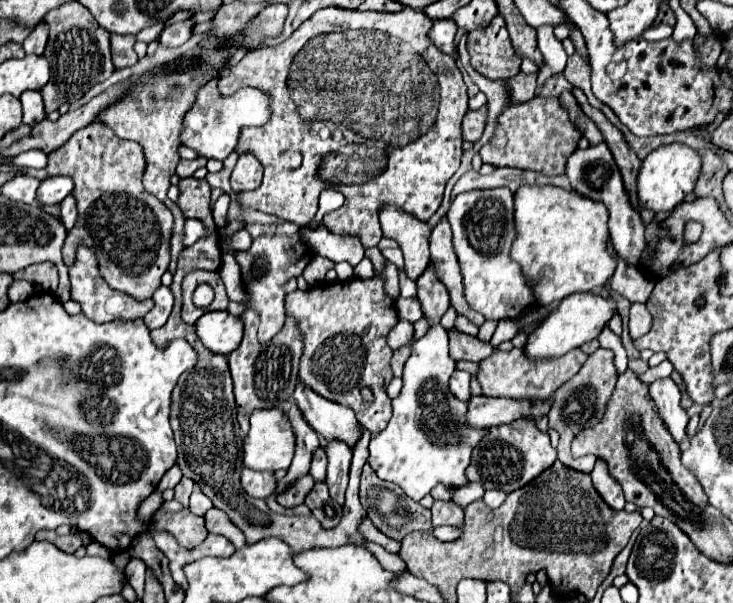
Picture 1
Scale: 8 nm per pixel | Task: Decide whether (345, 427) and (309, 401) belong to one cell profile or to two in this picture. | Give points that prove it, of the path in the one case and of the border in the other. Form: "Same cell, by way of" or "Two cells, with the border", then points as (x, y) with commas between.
Same cell, by way of (327, 415)

